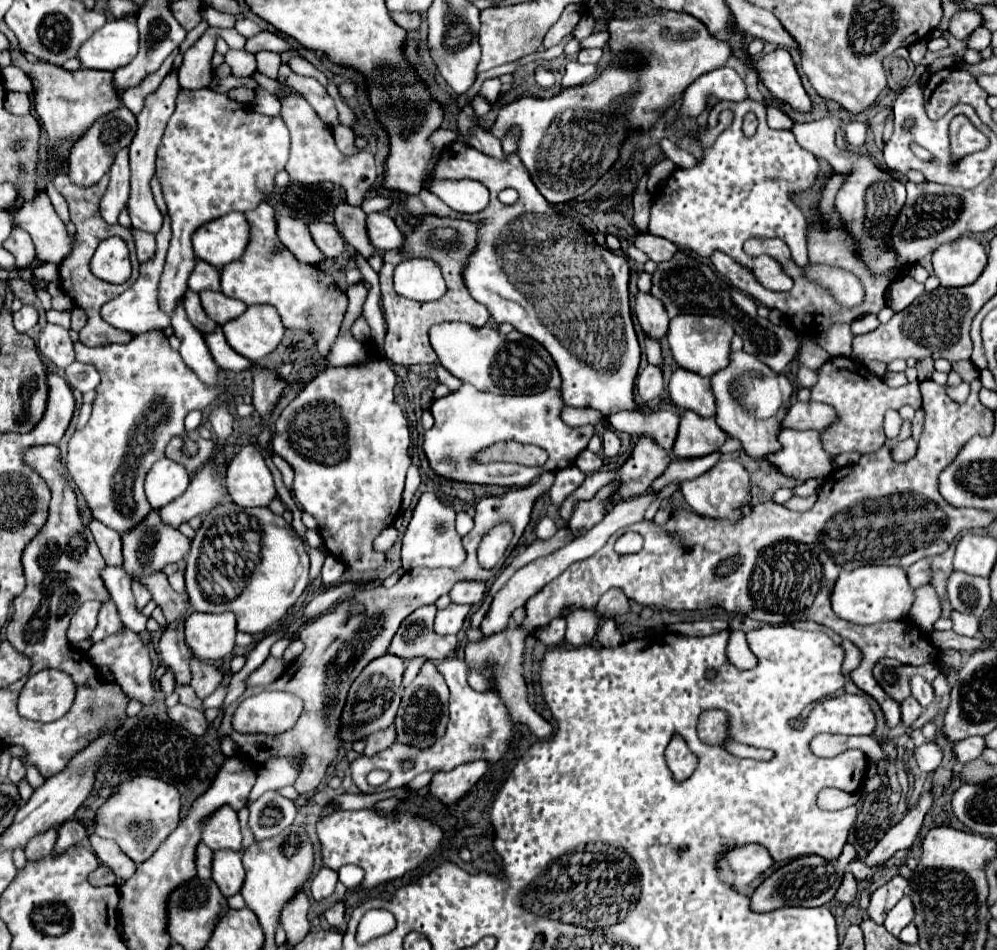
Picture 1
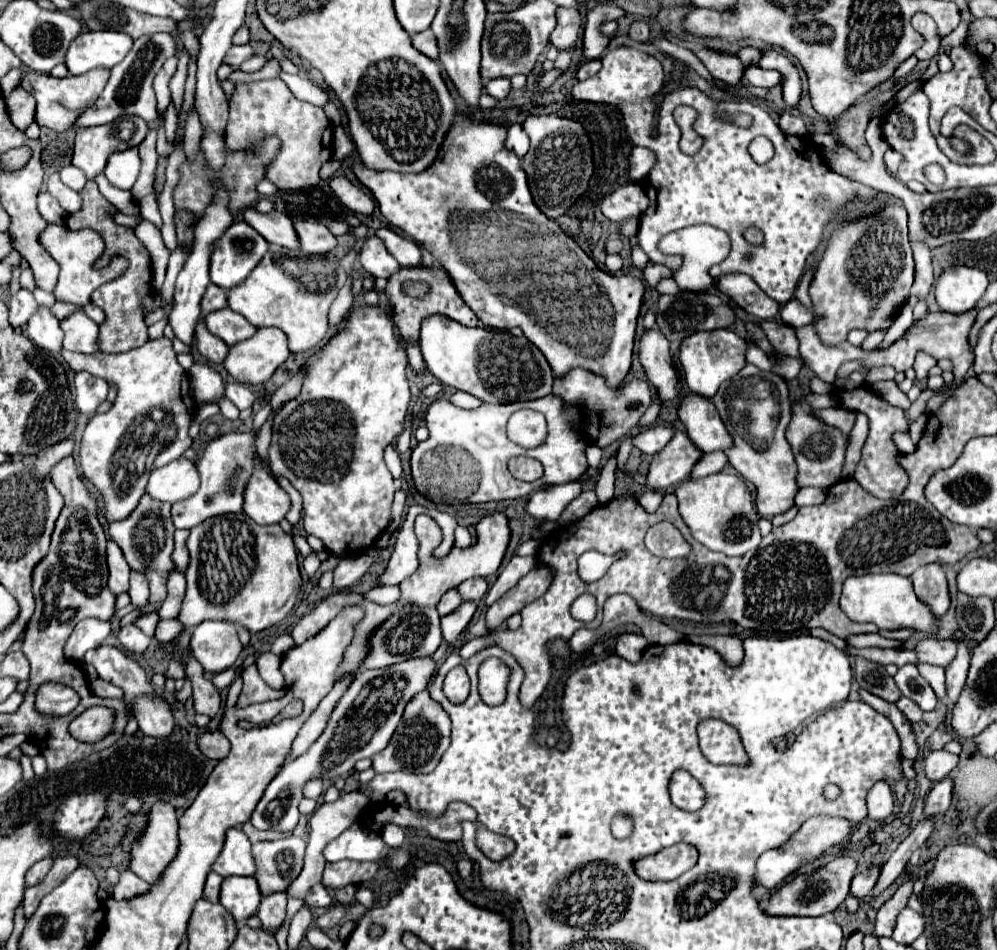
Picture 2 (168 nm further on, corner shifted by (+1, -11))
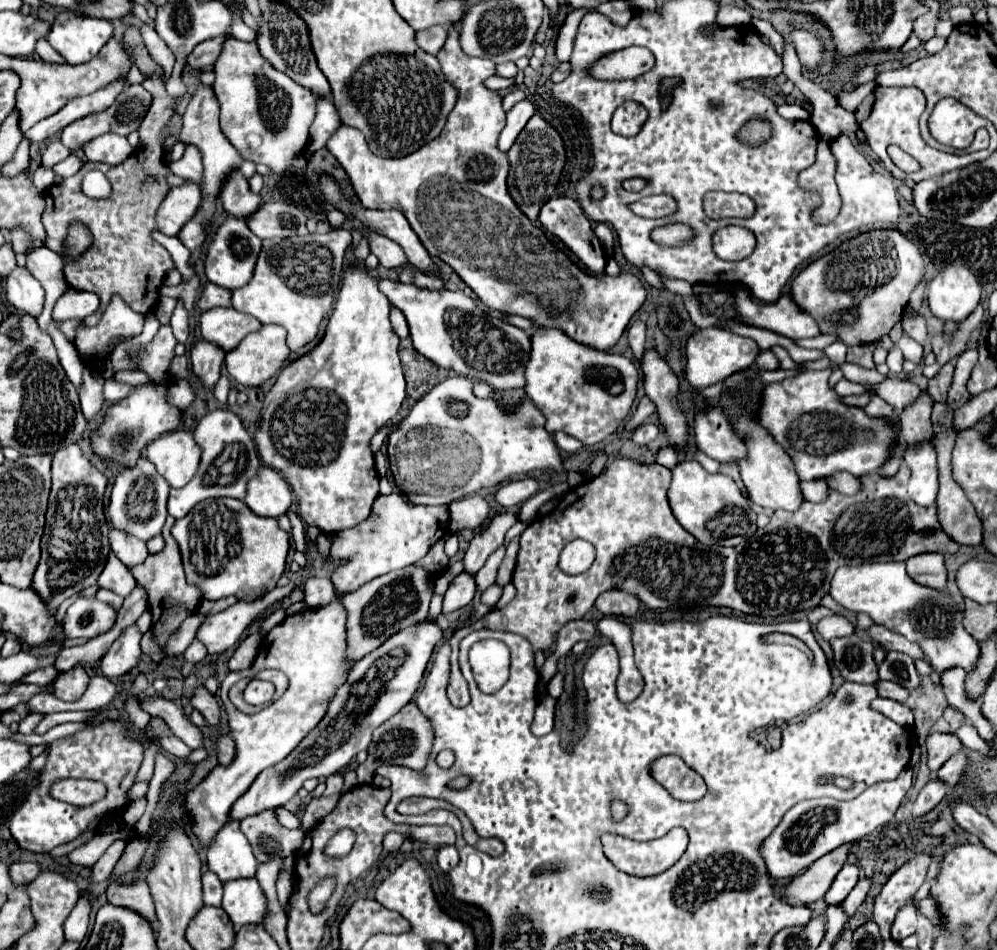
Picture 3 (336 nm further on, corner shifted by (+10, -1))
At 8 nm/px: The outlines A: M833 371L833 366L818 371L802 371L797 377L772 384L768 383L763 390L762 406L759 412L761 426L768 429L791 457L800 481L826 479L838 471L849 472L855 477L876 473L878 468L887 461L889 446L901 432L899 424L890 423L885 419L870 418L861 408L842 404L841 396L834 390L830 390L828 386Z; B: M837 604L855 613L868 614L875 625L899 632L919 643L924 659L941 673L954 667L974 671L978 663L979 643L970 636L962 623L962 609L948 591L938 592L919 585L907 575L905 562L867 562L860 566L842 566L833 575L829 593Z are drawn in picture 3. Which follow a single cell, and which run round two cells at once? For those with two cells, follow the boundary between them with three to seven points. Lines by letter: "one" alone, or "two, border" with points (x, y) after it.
A: one
B: one

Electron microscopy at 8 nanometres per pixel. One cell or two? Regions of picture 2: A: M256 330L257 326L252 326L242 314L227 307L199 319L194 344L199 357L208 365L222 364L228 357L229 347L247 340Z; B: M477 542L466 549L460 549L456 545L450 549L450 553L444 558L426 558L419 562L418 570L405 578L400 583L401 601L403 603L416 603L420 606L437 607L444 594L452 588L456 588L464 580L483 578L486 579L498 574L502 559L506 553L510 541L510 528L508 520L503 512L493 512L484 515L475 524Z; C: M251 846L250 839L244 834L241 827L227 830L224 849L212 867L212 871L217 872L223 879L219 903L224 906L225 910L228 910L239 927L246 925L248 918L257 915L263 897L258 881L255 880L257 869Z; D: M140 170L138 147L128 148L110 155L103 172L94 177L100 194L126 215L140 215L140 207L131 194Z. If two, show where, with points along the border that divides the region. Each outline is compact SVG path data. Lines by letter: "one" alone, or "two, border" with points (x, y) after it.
A: two, border (202, 318), (205, 327), (228, 347)
B: one
C: two, border (254, 877), (228, 876), (223, 879)
D: two, border (103, 171), (104, 176), (114, 186), (130, 190)

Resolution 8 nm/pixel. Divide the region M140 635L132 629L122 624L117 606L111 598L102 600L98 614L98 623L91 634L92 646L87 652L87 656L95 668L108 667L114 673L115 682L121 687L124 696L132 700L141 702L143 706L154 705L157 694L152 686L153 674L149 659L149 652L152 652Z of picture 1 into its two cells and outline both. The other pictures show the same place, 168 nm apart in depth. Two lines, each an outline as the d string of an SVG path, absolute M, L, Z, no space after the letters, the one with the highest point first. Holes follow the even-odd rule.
M111 598L102 600L98 614L98 623L91 634L92 642L101 641L108 635L121 630L122 621L117 606Z
M122 624L121 630L114 635L108 635L101 641L92 642L91 648L87 652L87 656L95 668L108 667L114 673L115 682L121 687L124 696L132 700L141 702L143 706L154 705L156 703L157 694L152 686L153 674L149 659L149 652L152 652L144 642L141 641L140 635L132 629Z

